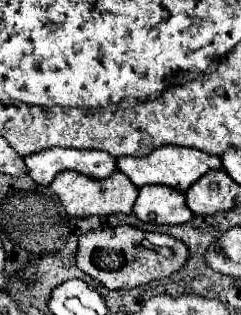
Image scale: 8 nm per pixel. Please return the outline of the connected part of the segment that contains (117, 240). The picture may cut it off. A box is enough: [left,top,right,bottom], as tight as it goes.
[77,226,189,290]

